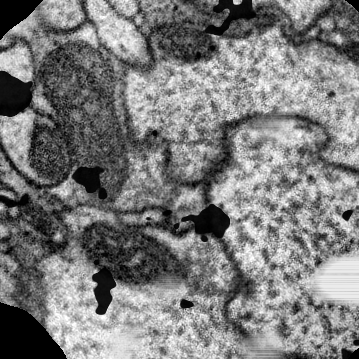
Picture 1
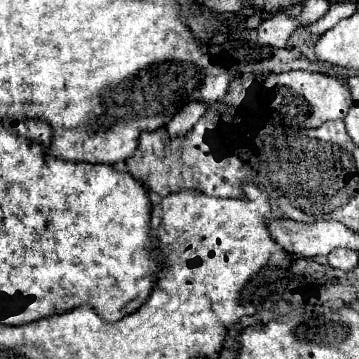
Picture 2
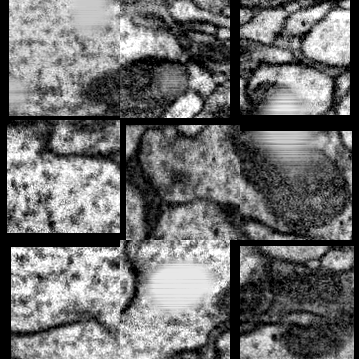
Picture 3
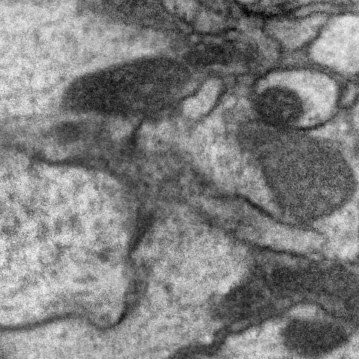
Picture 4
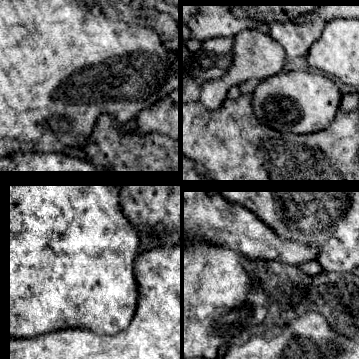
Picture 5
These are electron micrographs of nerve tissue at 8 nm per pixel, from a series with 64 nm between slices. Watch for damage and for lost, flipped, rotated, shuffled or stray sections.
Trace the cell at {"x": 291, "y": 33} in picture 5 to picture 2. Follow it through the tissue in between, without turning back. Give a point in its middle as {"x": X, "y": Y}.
{"x": 342, "y": 11}

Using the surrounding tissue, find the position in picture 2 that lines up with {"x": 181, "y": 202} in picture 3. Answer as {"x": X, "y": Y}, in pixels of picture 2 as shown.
{"x": 175, "y": 197}

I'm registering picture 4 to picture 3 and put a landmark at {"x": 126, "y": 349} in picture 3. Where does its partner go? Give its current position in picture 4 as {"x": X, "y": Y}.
{"x": 136, "y": 349}

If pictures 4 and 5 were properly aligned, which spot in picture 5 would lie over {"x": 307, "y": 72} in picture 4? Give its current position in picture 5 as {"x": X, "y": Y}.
{"x": 310, "y": 77}

